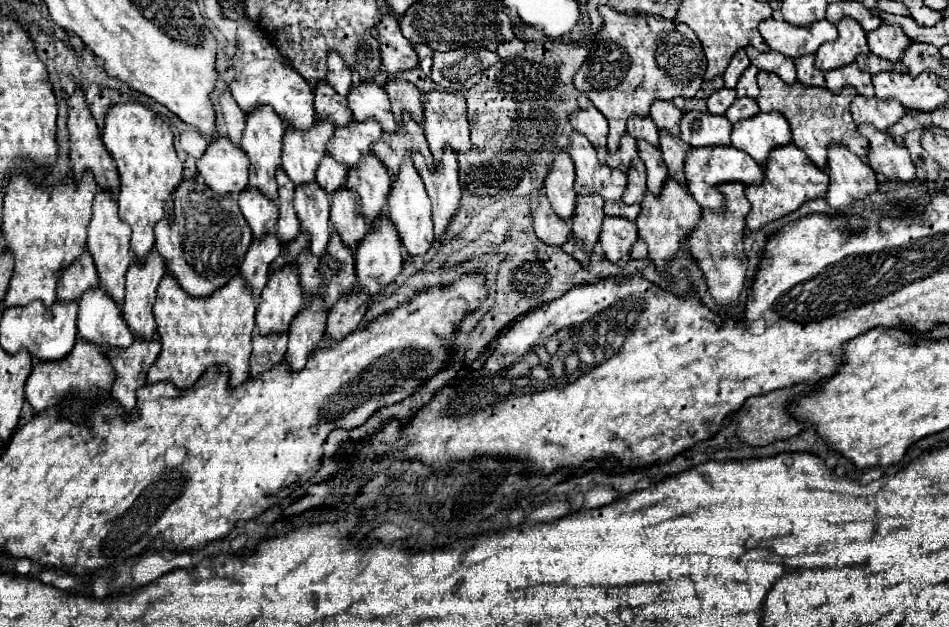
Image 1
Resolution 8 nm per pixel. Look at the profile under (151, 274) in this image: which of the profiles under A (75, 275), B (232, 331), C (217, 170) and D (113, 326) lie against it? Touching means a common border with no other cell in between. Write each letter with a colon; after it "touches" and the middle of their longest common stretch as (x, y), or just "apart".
A: apart
B: touches (153, 305)
C: apart
D: touches (127, 322)

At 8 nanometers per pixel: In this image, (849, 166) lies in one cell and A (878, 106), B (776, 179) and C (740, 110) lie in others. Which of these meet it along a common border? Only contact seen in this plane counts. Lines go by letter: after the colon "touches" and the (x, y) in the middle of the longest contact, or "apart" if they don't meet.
A: apart
B: touches (828, 182)
C: apart

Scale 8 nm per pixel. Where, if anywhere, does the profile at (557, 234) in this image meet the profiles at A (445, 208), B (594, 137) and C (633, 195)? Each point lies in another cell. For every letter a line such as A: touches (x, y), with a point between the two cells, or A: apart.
A: apart
B: apart
C: apart

